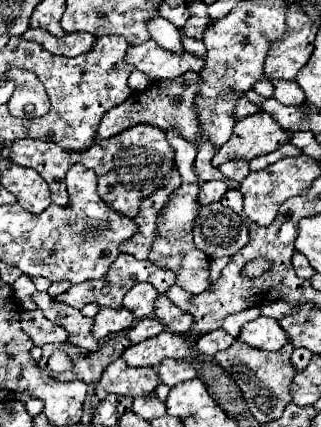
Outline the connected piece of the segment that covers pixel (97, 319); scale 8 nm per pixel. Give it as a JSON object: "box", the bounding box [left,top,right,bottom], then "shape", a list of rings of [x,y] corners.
{"box":[92,308,134,338],"shape":[[[100,308],[100,312],[94,316],[94,328],[92,328],[92,336],[94,338],[104,338],[122,330],[128,330],[134,324],[134,316],[132,312],[128,312],[126,308]]]}

